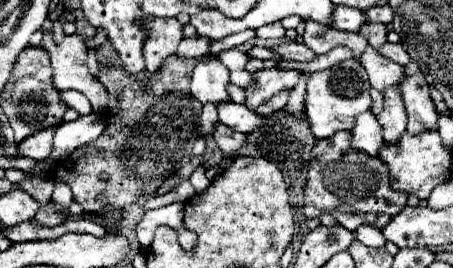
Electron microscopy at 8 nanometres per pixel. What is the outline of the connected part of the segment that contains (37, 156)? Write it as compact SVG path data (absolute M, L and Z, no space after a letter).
M55 126L43 128L37 134L31 134L23 142L19 142L19 146L17 146L19 154L27 156L27 158L33 158L33 160L47 160L49 154L51 154L53 134L55 134Z

